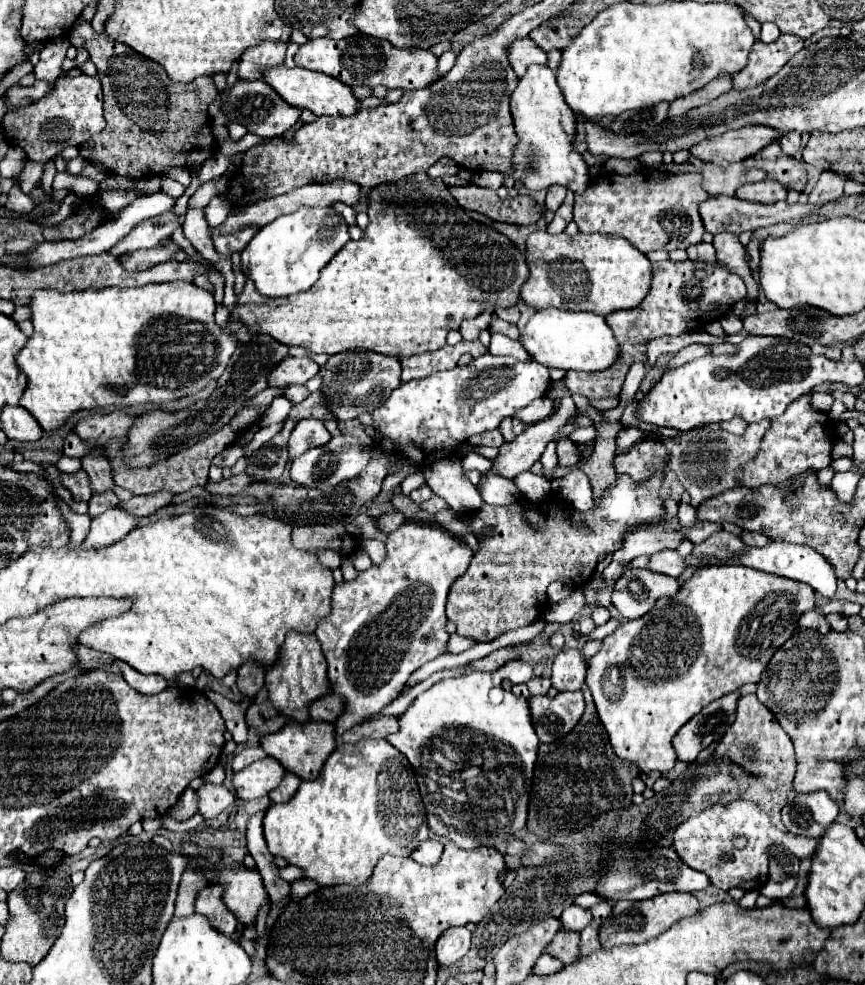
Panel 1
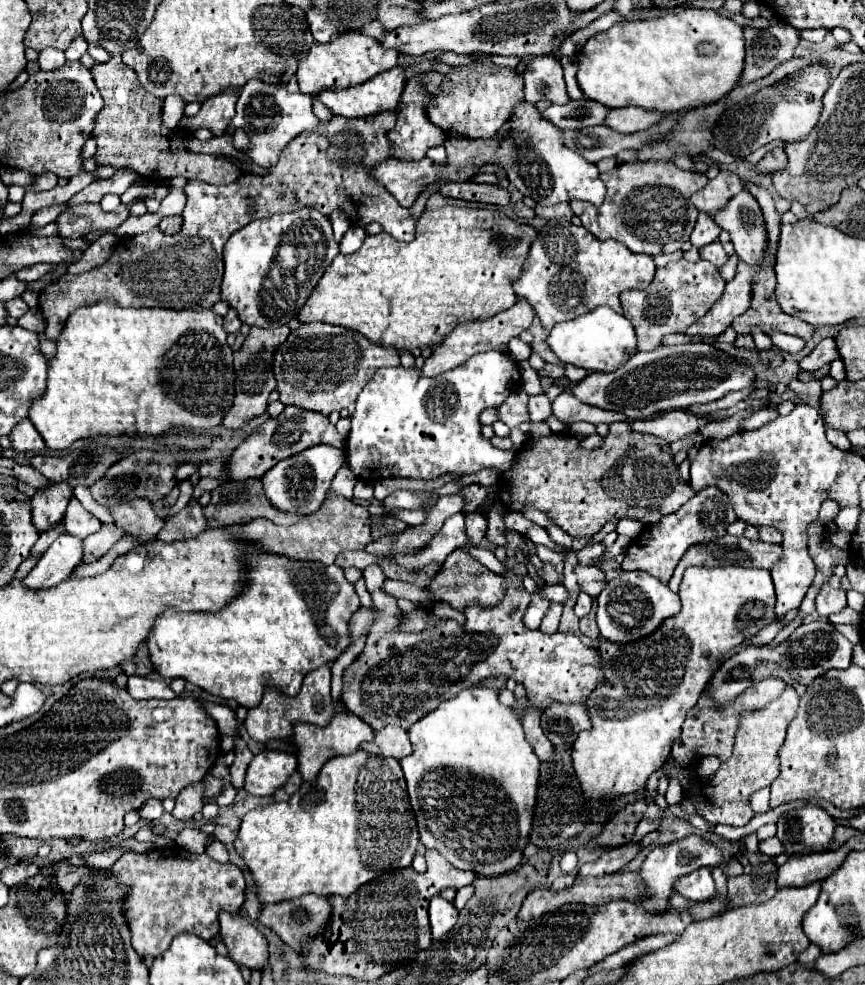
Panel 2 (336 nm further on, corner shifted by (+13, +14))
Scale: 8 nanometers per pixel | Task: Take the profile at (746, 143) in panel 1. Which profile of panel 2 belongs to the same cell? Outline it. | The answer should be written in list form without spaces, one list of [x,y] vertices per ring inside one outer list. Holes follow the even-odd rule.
[[[823,64],[809,66],[795,78],[763,88],[757,94],[729,106],[713,126],[713,146],[735,158],[747,158],[757,148],[773,140],[803,140],[819,120],[823,94],[827,92],[829,70]]]

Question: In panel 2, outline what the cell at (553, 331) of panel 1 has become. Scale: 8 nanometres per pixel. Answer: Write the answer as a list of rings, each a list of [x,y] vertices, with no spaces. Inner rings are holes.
[[[599,306],[569,322],[555,324],[547,332],[545,342],[563,364],[573,364],[589,372],[613,372],[637,352],[637,346],[635,346],[637,340],[635,340],[635,330],[631,322],[623,314],[617,314],[607,306]]]

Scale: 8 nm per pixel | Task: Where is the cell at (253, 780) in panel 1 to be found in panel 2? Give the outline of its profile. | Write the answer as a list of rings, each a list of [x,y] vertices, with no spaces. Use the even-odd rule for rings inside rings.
[[[263,750],[253,756],[243,790],[255,796],[271,796],[295,772],[297,758],[281,750]]]

